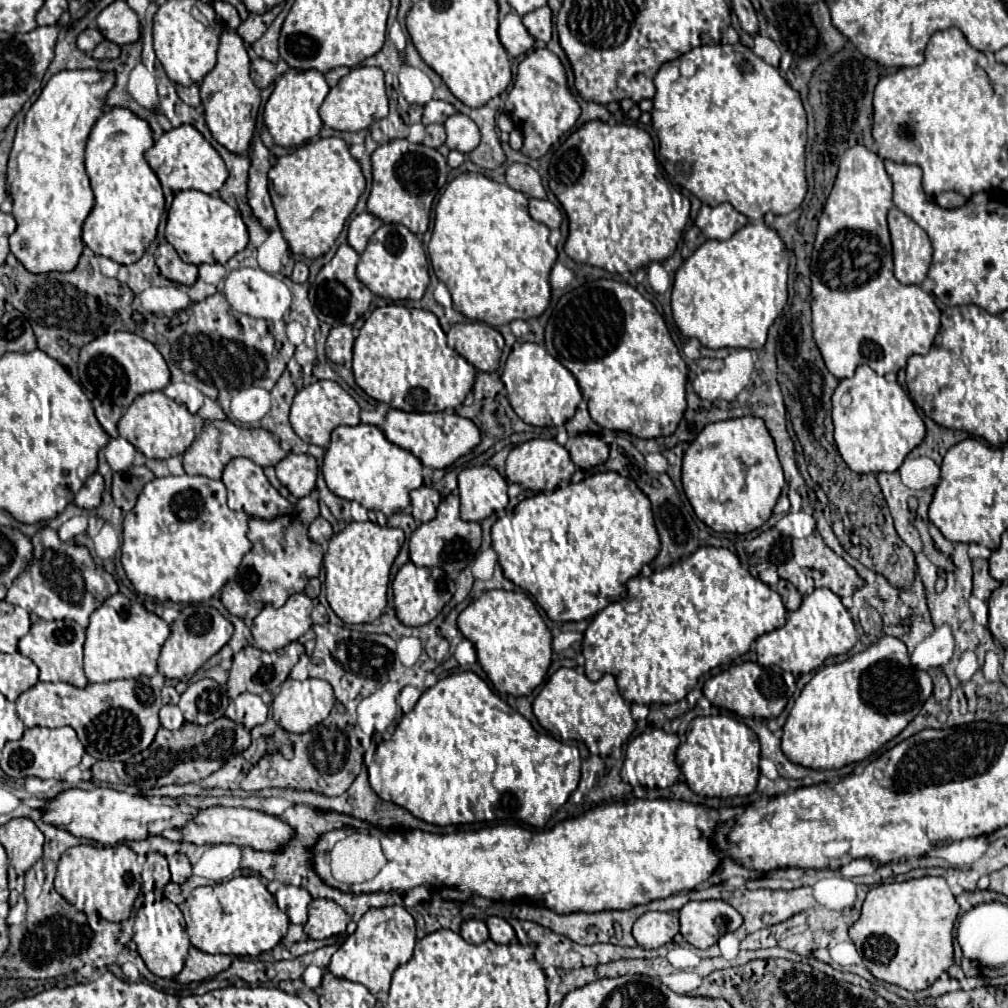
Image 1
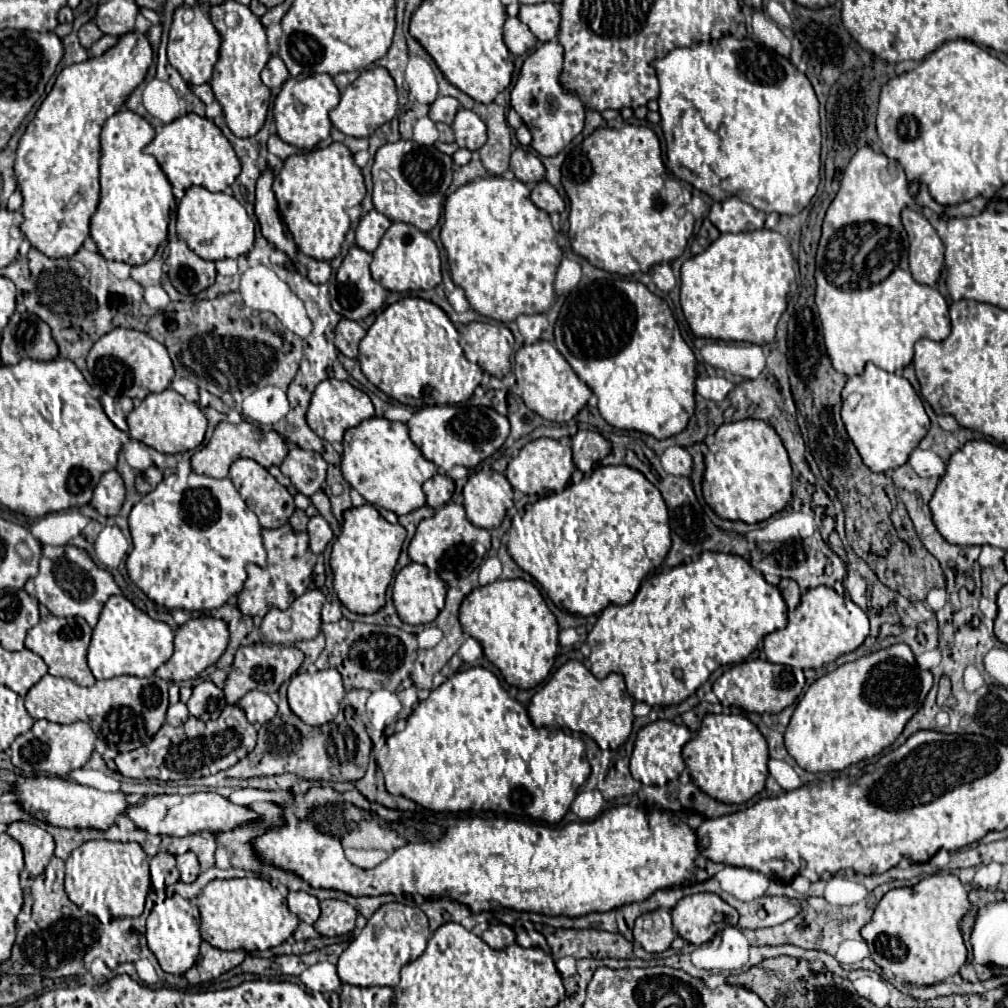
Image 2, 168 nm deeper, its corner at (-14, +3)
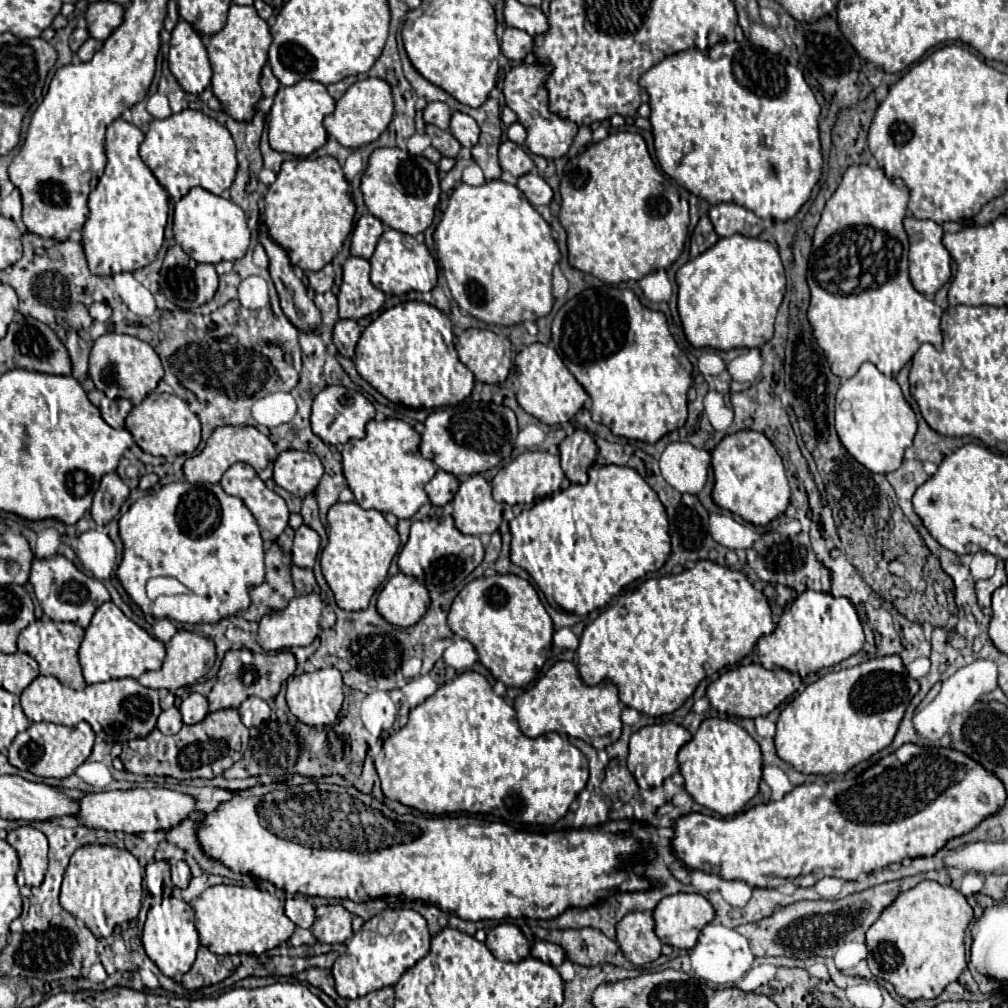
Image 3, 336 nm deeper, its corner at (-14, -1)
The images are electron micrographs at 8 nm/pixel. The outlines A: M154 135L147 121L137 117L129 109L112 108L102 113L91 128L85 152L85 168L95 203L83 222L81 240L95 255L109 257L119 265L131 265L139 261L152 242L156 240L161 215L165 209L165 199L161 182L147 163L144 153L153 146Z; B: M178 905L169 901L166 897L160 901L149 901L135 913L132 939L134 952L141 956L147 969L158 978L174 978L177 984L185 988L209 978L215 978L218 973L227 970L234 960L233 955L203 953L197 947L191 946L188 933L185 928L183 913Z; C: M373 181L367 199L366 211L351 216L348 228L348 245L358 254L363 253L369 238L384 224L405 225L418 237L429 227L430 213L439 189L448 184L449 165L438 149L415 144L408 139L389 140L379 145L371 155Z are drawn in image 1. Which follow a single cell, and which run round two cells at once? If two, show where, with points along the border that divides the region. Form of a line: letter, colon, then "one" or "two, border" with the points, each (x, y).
A: one
B: two, border (190, 945), (182, 968), (173, 977)
C: two, border (366, 209), (374, 214), (383, 224)

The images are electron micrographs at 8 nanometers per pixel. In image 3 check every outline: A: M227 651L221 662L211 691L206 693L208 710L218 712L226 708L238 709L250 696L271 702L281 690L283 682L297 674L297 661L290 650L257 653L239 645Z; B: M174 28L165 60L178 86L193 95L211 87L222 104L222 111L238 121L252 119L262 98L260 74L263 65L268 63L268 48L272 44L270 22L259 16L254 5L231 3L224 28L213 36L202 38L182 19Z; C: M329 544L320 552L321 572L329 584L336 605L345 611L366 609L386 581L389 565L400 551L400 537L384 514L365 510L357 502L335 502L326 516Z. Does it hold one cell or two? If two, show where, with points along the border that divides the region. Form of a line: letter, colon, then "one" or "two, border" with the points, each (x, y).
A: one
B: two, border (205, 38), (204, 44), (211, 68), (210, 86)
C: one

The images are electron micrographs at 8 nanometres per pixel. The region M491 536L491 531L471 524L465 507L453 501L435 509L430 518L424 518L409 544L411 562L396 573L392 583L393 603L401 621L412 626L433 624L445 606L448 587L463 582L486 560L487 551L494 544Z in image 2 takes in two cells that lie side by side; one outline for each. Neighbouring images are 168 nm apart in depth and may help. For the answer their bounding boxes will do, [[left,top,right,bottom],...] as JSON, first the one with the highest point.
[[408,501,494,587],[392,562,448,626]]

